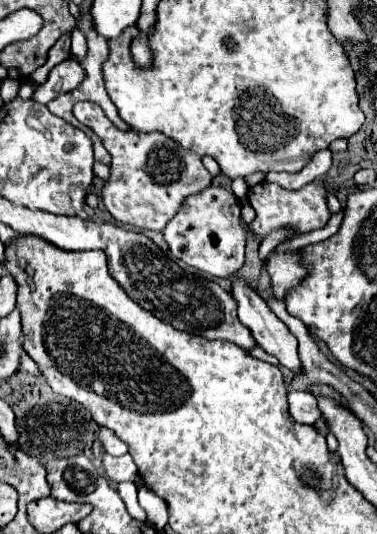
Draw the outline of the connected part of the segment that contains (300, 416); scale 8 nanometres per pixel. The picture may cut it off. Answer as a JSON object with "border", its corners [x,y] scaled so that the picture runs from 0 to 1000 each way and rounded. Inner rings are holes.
{"border":[[[767,732],[767,773],[788,792],[809,792],[809,796],[830,796],[836,788],[851,785],[836,743],[825,736]]]}

